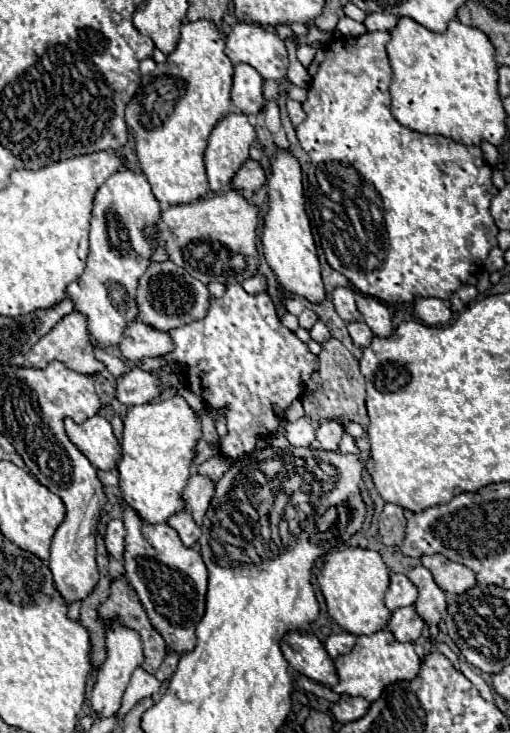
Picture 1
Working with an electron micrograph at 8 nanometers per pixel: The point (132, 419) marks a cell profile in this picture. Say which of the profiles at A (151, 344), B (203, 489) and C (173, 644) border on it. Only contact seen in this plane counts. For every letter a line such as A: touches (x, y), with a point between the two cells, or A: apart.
A: apart
B: touches (183, 489)
C: touches (139, 515)

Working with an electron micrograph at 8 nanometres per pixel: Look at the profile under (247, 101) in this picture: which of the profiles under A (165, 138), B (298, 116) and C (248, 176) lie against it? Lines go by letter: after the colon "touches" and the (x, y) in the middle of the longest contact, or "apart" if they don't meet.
A: touches (231, 86)
B: apart
C: apart

